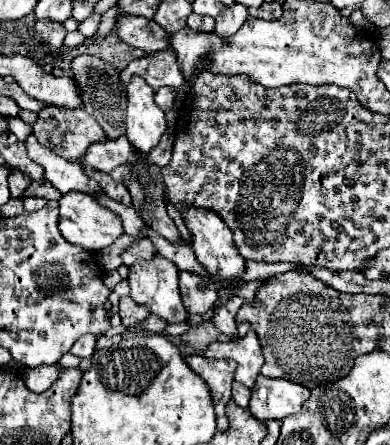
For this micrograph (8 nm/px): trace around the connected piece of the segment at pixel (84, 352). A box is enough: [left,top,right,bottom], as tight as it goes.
[70,336,96,358]

